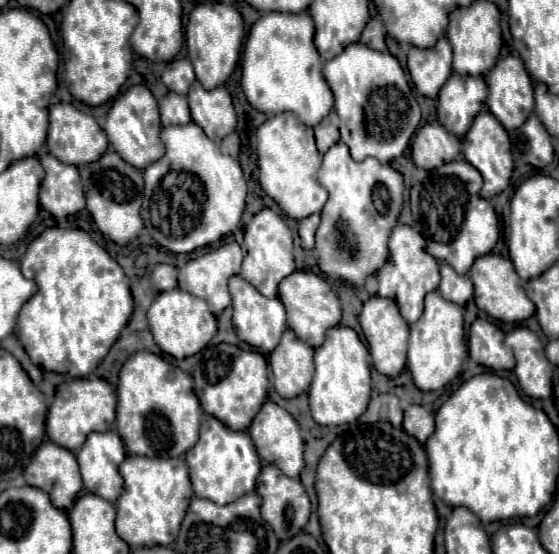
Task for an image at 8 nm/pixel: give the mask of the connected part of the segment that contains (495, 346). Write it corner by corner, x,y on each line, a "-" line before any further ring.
476,319
470,325
468,349
470,359
488,369
512,371
516,365
512,351
504,345
504,333
488,319

